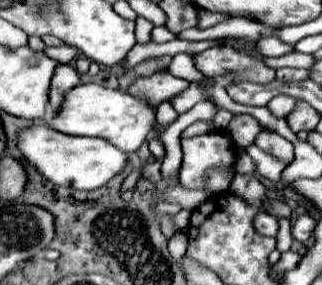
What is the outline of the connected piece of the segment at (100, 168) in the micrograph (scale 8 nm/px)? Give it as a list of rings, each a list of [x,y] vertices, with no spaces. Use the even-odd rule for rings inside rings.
[[[31,124],[27,128],[17,130],[17,148],[27,160],[27,164],[31,164],[49,182],[75,190],[95,190],[103,186],[115,174],[119,174],[129,160],[127,154],[119,152],[115,146],[101,138],[67,136],[45,124]]]

